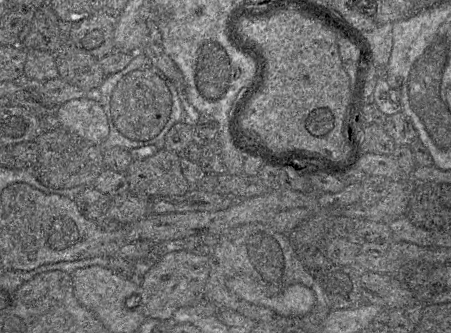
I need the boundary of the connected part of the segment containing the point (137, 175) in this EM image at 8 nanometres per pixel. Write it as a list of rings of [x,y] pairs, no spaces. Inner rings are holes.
[[[159,147],[158,150],[156,151],[156,153],[153,154],[152,156],[149,156],[149,157],[141,159],[141,160],[133,160],[133,162],[130,164],[128,170],[126,171],[125,175],[126,175],[126,179],[127,179],[128,186],[129,186],[129,193],[132,195],[136,195],[138,197],[155,198],[155,197],[164,197],[164,196],[178,196],[178,195],[185,194],[190,189],[198,189],[198,188],[190,188],[185,177],[183,176],[181,164],[180,164],[180,154],[177,154],[176,152],[168,150],[164,147]]]

